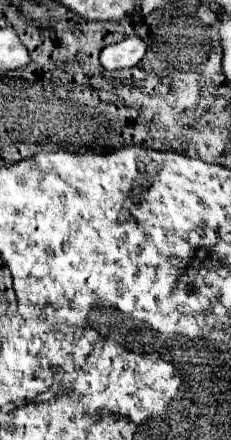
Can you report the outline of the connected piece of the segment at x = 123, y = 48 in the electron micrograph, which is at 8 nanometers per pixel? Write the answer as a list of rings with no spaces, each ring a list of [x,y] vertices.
[[[132,35],[132,37],[122,39],[116,45],[102,49],[100,63],[102,63],[104,69],[110,69],[110,71],[130,69],[130,67],[136,67],[142,61],[146,51],[148,51],[148,45],[138,35]]]

